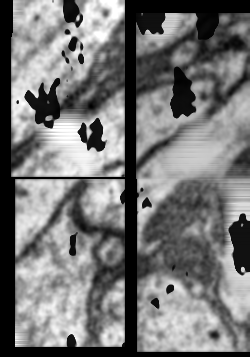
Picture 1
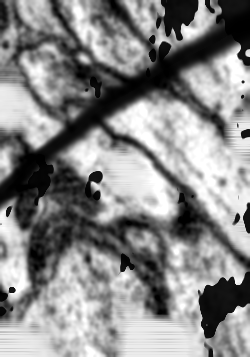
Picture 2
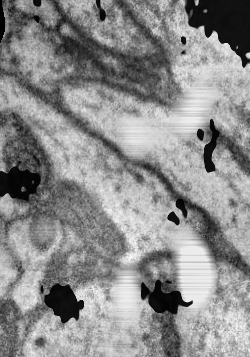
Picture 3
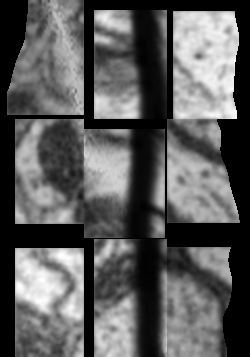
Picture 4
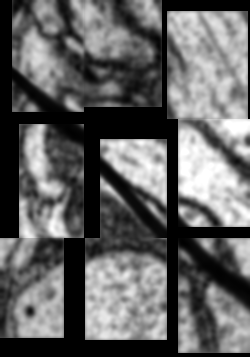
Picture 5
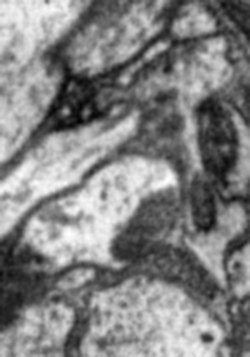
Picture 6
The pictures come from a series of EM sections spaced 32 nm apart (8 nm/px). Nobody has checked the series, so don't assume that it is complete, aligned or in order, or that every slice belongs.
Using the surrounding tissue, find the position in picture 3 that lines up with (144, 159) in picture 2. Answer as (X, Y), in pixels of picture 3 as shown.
(159, 184)

